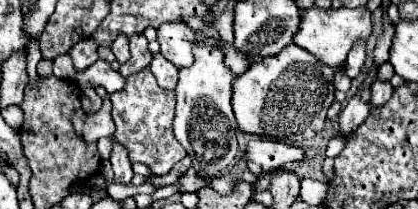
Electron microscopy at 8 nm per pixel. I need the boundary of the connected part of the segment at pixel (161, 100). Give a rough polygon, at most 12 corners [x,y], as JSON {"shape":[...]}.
{"shape":[[150,67],[110,95],[114,141],[130,163],[166,175],[174,139],[174,91]]}

